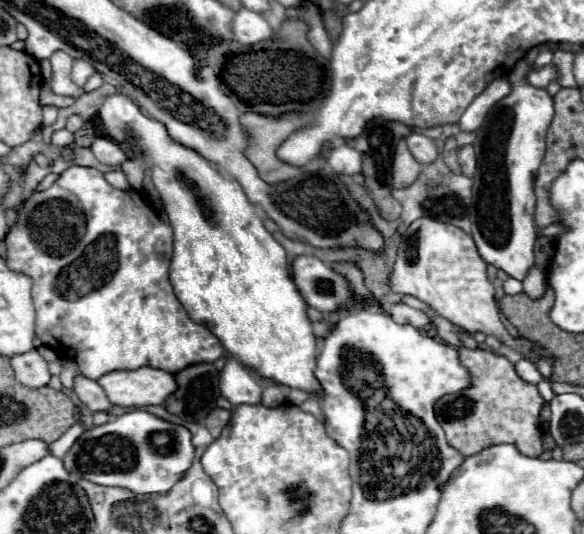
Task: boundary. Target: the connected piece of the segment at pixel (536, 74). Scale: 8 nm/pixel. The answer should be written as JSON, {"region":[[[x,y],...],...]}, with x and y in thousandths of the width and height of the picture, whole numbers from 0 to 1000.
{"region":[[[933,124],[926,131],[909,131],[906,142],[902,142],[902,150],[906,150],[906,157],[913,157],[920,165],[937,165],[937,157],[943,150],[950,150],[950,142],[954,142],[950,124]]]}

